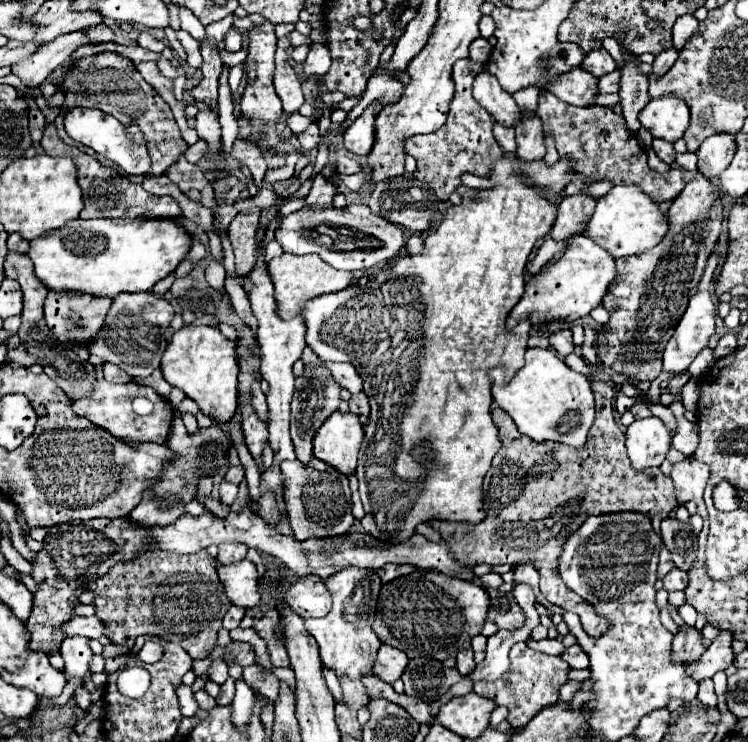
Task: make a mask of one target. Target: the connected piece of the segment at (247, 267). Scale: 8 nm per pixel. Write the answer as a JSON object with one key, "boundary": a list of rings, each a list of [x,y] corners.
{"boundary":[[[261,209],[239,212],[230,223],[228,237],[236,255],[236,273],[248,275],[256,261],[256,225],[259,224]]]}

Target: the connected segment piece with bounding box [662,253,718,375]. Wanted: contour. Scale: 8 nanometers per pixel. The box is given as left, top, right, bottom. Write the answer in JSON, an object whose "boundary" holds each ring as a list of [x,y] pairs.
{"boundary":[[[712,253],[710,259],[708,259],[708,267],[702,275],[702,281],[700,281],[700,293],[694,295],[688,303],[688,309],[684,313],[684,317],[680,319],[680,323],[676,325],[676,331],[672,335],[672,339],[666,343],[664,347],[664,353],[662,353],[662,371],[666,373],[672,373],[672,375],[678,375],[678,373],[684,373],[688,369],[688,365],[694,361],[694,357],[708,347],[708,341],[710,337],[714,335],[714,323],[716,323],[716,305],[710,297],[710,285],[712,285],[712,277],[714,277],[714,269],[718,265],[718,255]]]}

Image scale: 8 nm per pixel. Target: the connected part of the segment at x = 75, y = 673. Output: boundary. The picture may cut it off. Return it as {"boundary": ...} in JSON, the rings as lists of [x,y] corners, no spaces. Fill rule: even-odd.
{"boundary":[[[72,637],[72,639],[64,639],[60,653],[66,661],[64,667],[64,675],[68,679],[72,677],[80,677],[84,679],[84,675],[90,673],[90,659],[92,659],[92,651],[88,647],[88,639],[80,639],[80,637]]]}

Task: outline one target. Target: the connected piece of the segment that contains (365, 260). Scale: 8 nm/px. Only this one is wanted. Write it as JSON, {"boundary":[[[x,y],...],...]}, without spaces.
{"boundary":[[[304,205],[302,209],[280,219],[276,227],[276,241],[286,253],[294,255],[318,255],[334,269],[360,271],[396,257],[404,245],[404,233],[394,223],[372,215],[366,205],[346,205],[336,209],[332,205]]]}

